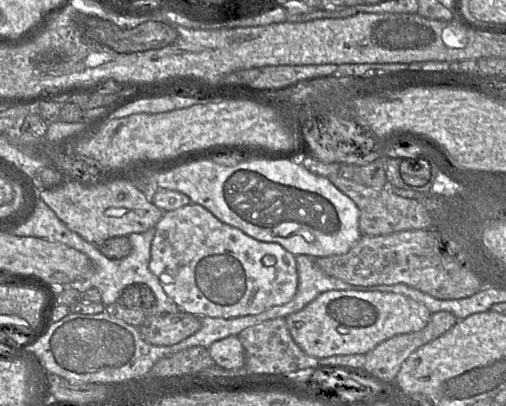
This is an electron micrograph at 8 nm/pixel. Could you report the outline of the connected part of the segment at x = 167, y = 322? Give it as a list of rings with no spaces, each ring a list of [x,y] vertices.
[[[184,311],[151,316],[148,314],[140,327],[140,333],[151,345],[169,346],[193,335],[200,327],[200,318]]]

